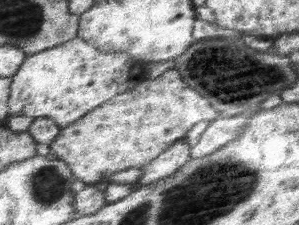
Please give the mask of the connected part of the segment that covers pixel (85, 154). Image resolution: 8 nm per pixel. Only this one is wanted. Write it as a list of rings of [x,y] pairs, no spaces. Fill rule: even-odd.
[[[169,68],[155,79],[141,78],[141,82],[137,82],[137,86],[133,86],[133,89],[116,95],[91,113],[85,114],[83,118],[77,119],[72,125],[61,128],[56,141],[49,145],[49,157],[65,160],[77,179],[86,184],[107,181],[109,176],[120,171],[132,167],[142,168],[157,155],[164,153],[165,149],[171,147],[177,139],[183,139],[193,125],[201,121],[213,121],[220,114],[207,97],[196,88],[188,86],[177,68]]]

